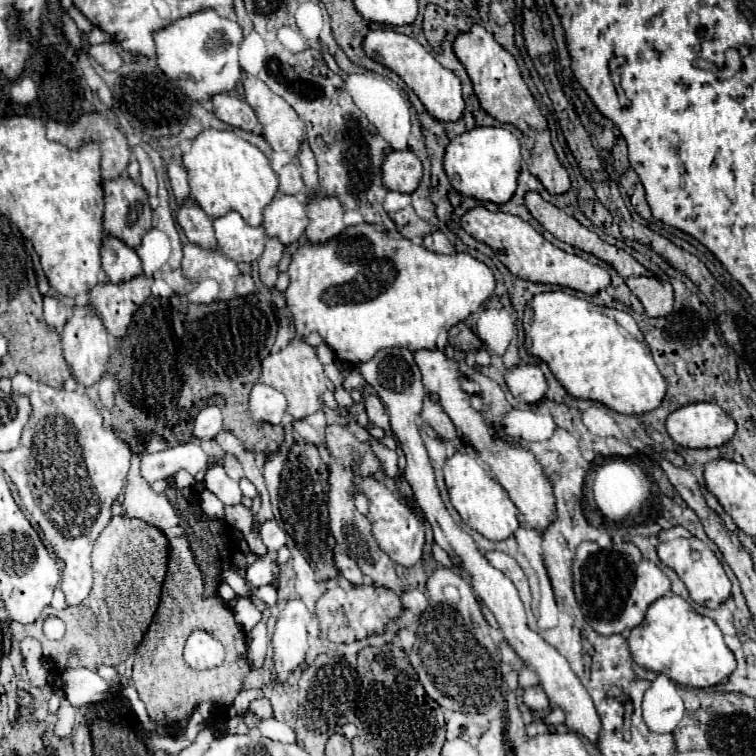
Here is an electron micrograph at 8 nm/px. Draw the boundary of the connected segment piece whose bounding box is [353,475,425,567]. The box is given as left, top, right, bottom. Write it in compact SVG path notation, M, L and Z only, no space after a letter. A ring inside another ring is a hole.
M355 475L353 483L365 493L365 497L369 499L369 513L367 519L371 523L373 529L373 537L377 539L379 547L397 563L403 567L411 567L417 561L421 561L421 551L423 551L423 543L425 543L425 527L423 523L411 513L407 507L402 505L397 497L375 477L363 477L363 475Z

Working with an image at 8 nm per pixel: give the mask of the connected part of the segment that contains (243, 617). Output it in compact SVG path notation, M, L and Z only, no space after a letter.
M241 597L241 601L237 603L237 607L233 609L235 613L235 619L237 619L237 625L249 633L259 621L261 621L261 613L257 611L257 607L247 599L247 597Z

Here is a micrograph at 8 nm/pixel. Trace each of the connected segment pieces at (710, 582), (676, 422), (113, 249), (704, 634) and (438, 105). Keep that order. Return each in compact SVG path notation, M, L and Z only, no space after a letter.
M671 527L671 529L663 529L657 535L659 545L657 545L657 555L661 559L663 565L671 567L679 579L685 583L689 597L699 603L705 605L709 609L719 607L729 595L731 595L731 581L725 575L723 565L719 563L719 559L715 557L715 553L695 535L691 535L685 527Z
M689 403L681 409L669 413L665 421L669 437L683 447L707 449L707 447L721 447L735 435L735 421L717 405L717 403Z
M109 235L105 237L101 259L103 259L103 269L109 275L111 283L129 281L143 273L143 265L137 253L115 237L109 237Z
M667 595L653 601L643 623L631 629L627 641L631 657L639 667L653 673L665 673L669 679L685 687L713 687L727 679L737 665L731 649L723 643L723 633L717 623L693 611L693 607L677 595Z
M377 29L377 31L369 31L365 35L363 49L369 59L395 71L405 81L405 85L409 89L413 89L413 93L419 97L419 101L425 105L425 109L431 117L435 117L439 121L461 119L463 109L465 109L465 101L461 95L459 79L455 77L453 71L449 71L441 63L437 63L433 59L433 55L429 51L425 51L425 47L421 43L417 43L413 37L403 35L403 33L395 33L391 29Z

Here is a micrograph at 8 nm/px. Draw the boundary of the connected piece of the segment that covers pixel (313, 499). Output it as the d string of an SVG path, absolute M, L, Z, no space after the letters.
M297 443L293 445L283 477L281 477L281 487L279 487L279 509L281 517L285 523L285 531L293 537L297 549L309 559L309 563L315 569L315 575L319 581L337 577L337 567L333 561L333 553L329 547L329 515L327 515L327 465L323 457L319 455L319 449L315 445L303 445Z

